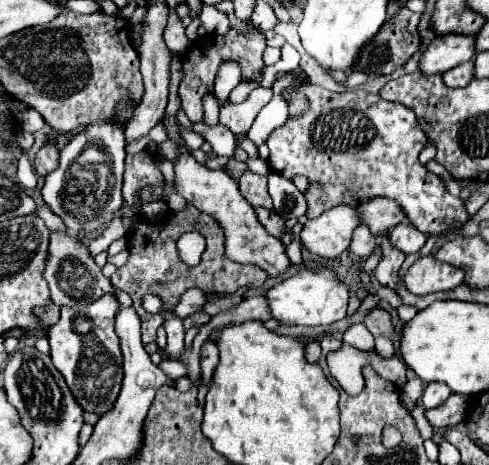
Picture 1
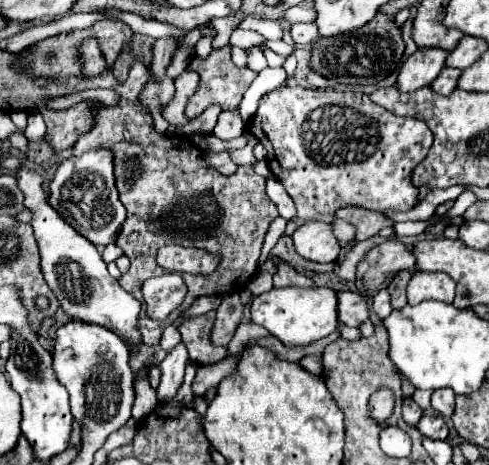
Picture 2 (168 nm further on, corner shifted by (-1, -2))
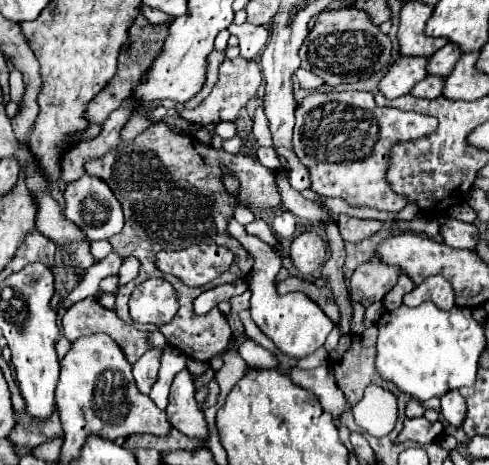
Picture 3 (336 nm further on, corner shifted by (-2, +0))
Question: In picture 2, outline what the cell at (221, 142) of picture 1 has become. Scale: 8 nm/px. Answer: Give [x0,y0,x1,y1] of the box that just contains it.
[213,109,245,141]

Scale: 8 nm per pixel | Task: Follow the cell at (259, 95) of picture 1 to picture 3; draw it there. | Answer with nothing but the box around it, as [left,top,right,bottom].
[292,91,438,213]

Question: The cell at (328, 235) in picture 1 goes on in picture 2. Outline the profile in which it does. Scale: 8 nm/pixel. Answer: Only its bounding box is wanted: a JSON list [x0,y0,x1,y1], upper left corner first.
[293,221,341,263]

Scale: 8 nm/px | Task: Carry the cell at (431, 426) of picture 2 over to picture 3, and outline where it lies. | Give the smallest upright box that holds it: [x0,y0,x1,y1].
[398,417,442,443]

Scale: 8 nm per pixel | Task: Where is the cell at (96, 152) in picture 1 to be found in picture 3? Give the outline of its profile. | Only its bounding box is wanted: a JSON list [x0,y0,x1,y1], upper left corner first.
[64,173,124,241]

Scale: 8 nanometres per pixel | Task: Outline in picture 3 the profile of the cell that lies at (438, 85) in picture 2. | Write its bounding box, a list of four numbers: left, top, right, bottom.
[410,75,444,99]

